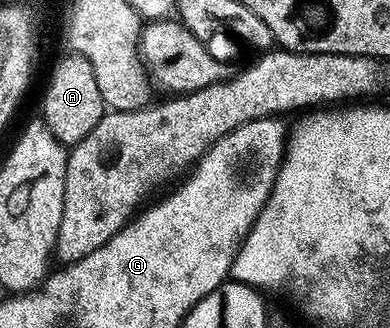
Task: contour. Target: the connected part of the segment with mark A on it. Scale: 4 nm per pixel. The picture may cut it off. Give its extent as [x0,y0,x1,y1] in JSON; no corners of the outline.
[42,52,106,147]

